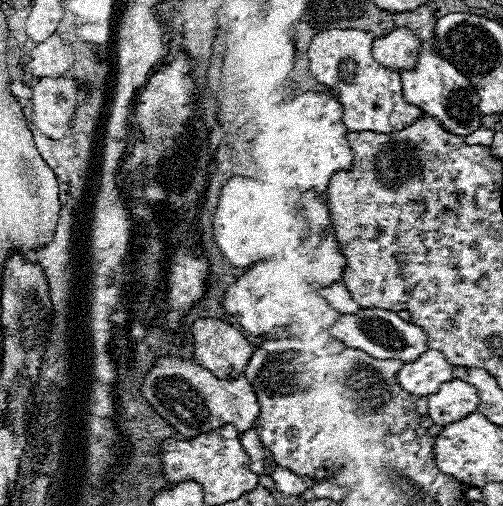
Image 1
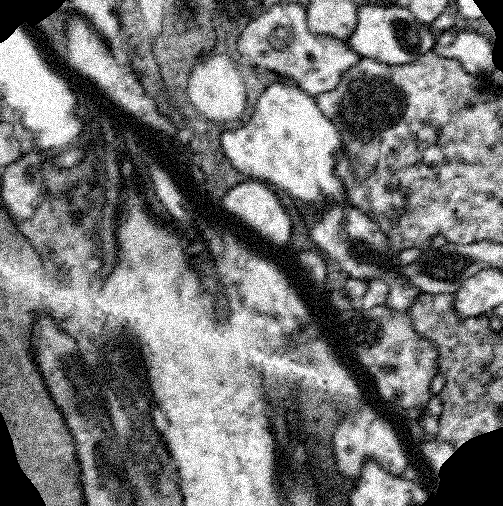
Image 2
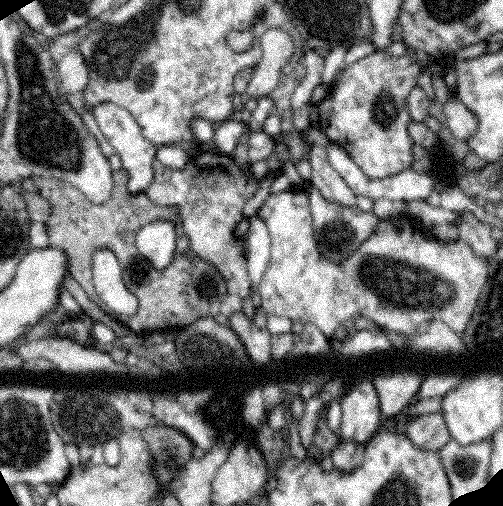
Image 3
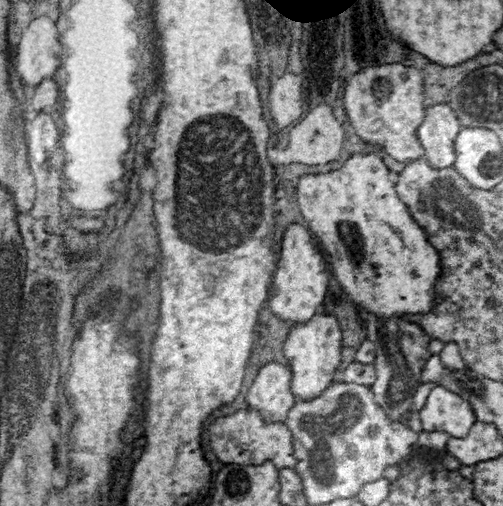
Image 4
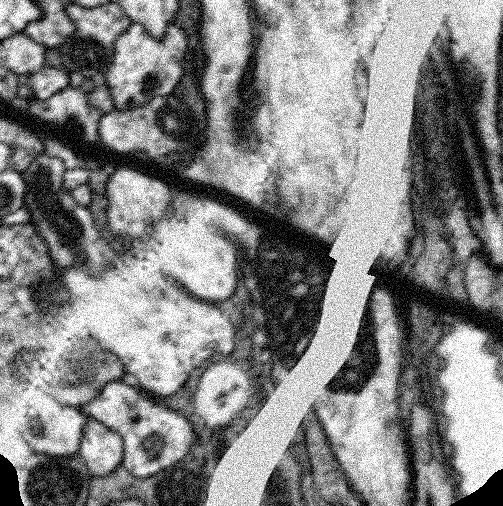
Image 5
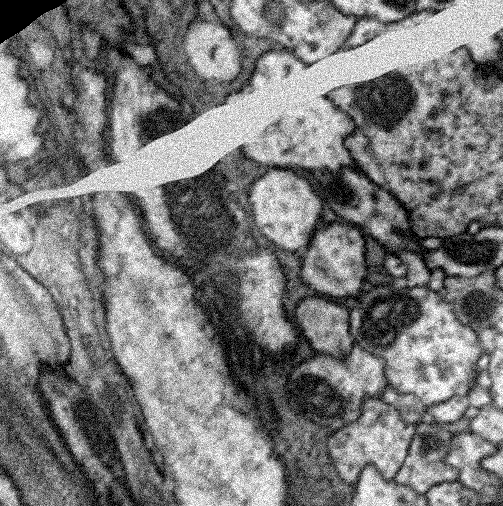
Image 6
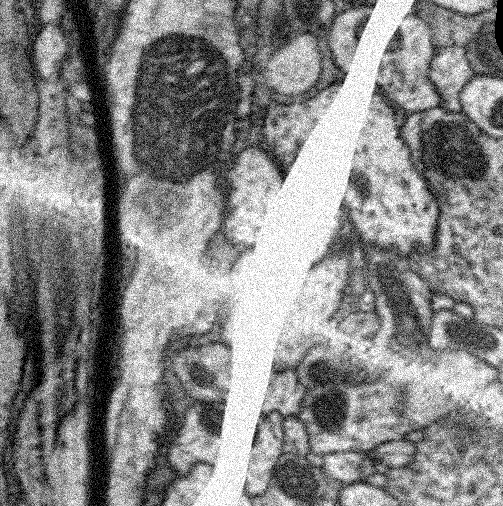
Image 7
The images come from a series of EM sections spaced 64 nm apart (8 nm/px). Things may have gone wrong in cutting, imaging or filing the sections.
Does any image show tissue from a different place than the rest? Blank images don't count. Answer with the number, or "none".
3

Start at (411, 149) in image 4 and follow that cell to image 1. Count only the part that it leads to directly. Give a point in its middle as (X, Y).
(343, 60)

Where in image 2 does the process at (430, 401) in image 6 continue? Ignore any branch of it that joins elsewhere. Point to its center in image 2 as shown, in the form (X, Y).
(392, 387)

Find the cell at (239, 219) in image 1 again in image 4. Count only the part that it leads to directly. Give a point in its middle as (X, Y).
(298, 290)

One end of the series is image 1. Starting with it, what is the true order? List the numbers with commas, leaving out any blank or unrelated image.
1, 6, 2, 5, 7, 4

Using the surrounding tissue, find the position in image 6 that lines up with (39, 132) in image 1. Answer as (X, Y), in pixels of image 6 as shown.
(14, 251)

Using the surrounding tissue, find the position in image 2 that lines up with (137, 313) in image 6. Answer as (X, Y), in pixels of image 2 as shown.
(130, 279)

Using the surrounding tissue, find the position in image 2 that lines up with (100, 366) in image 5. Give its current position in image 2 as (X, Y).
(339, 101)

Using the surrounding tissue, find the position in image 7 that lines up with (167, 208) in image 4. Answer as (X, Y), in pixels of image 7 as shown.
(126, 133)

